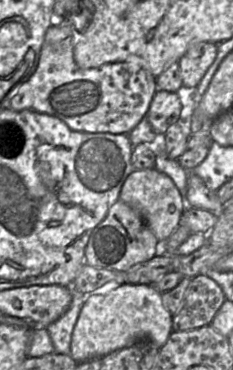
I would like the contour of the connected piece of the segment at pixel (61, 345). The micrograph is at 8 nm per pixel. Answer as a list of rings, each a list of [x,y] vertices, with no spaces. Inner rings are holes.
[[[72,289],[72,300],[67,311],[46,327],[54,347],[54,353],[70,354],[72,331],[85,302],[85,297],[86,295],[83,293]]]

